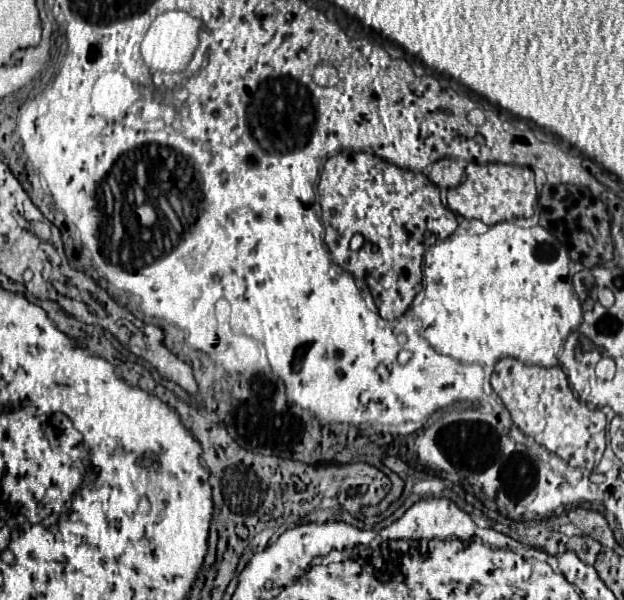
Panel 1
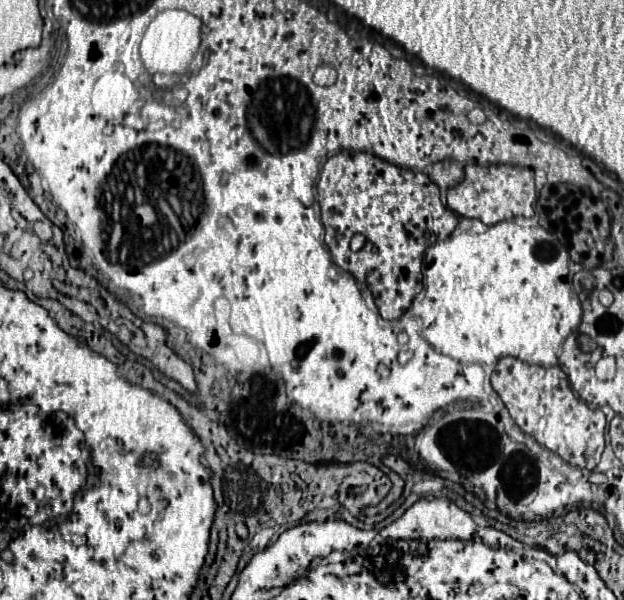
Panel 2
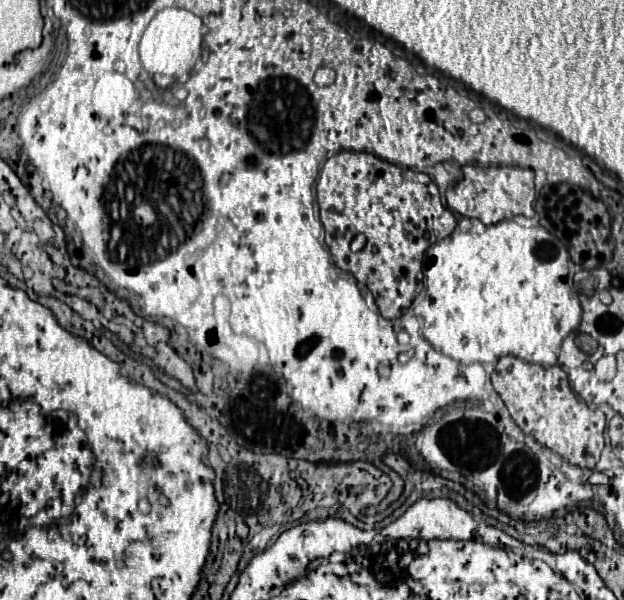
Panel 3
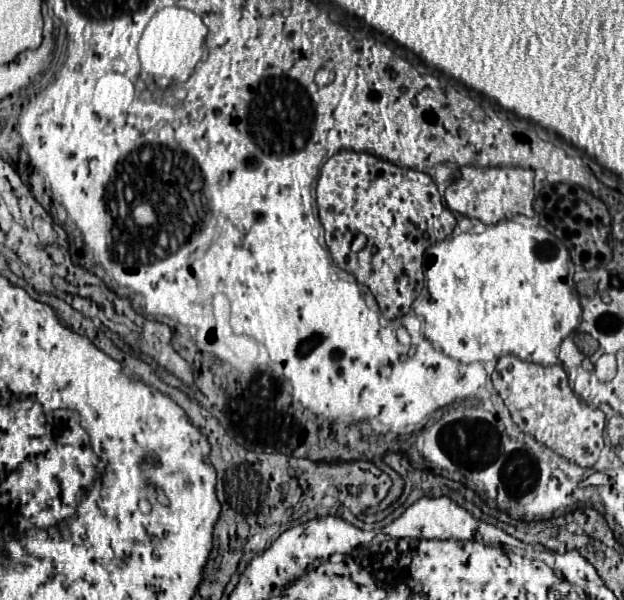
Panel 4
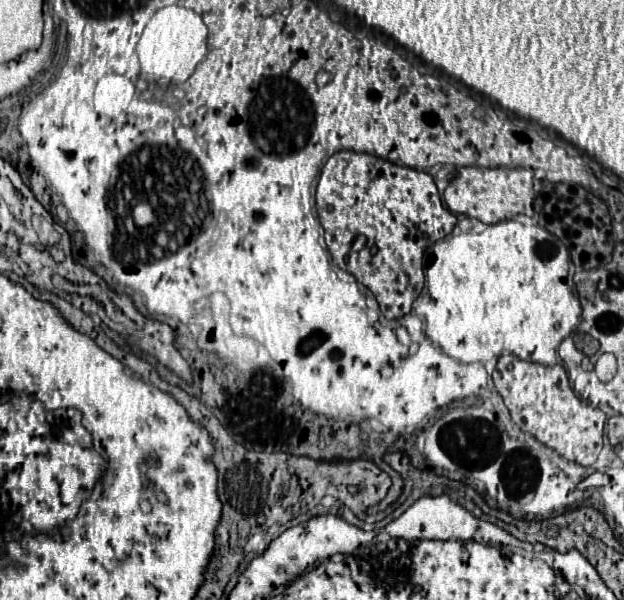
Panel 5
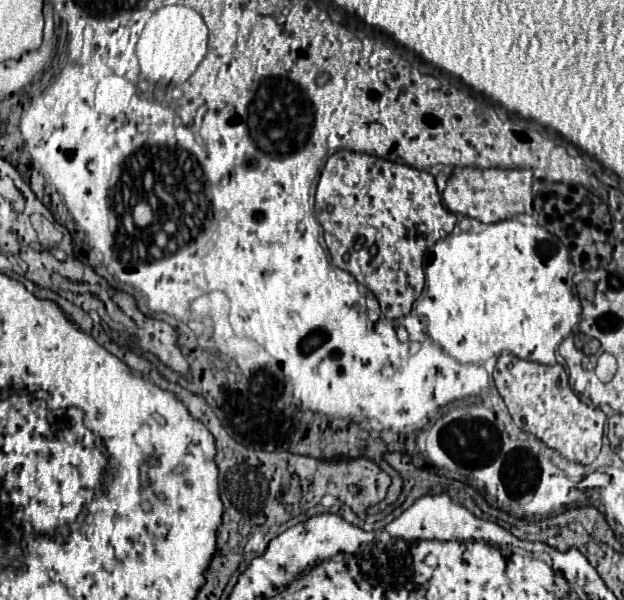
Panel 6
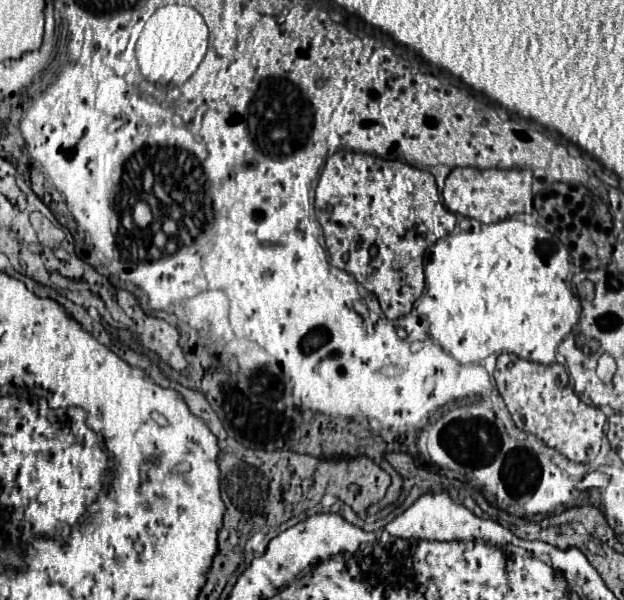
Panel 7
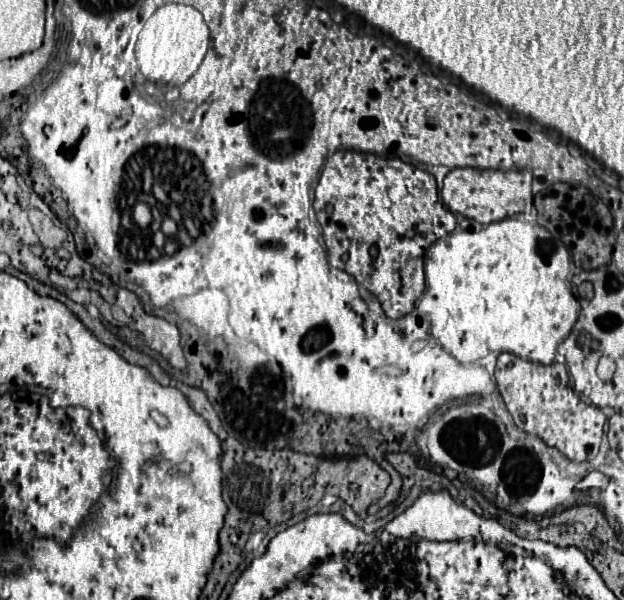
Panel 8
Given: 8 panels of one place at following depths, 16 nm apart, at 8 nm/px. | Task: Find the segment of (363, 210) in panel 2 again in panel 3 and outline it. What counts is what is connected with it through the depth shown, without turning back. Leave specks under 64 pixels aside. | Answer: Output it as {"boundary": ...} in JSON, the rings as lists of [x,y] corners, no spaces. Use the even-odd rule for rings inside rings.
{"boundary":[[[342,150],[326,160],[316,190],[320,220],[326,230],[326,246],[332,254],[334,264],[346,272],[350,270],[350,274],[354,274],[358,282],[364,282],[370,288],[378,310],[386,320],[400,318],[422,290],[422,260],[426,248],[450,236],[458,224],[454,212],[442,204],[438,186],[430,180],[428,174],[394,166],[368,152]],[[356,232],[366,236],[366,246],[360,252],[350,250],[350,240]]]}

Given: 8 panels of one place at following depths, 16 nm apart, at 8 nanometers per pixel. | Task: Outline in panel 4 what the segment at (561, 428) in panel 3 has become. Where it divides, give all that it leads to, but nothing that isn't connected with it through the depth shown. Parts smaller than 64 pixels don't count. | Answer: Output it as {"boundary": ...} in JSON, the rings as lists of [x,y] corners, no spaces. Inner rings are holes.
{"boundary":[[[502,356],[492,372],[492,384],[522,432],[532,434],[540,444],[582,468],[592,468],[598,462],[604,448],[602,434],[606,416],[602,410],[590,408],[572,392],[560,364],[542,368],[540,364],[530,364],[516,356]]]}

